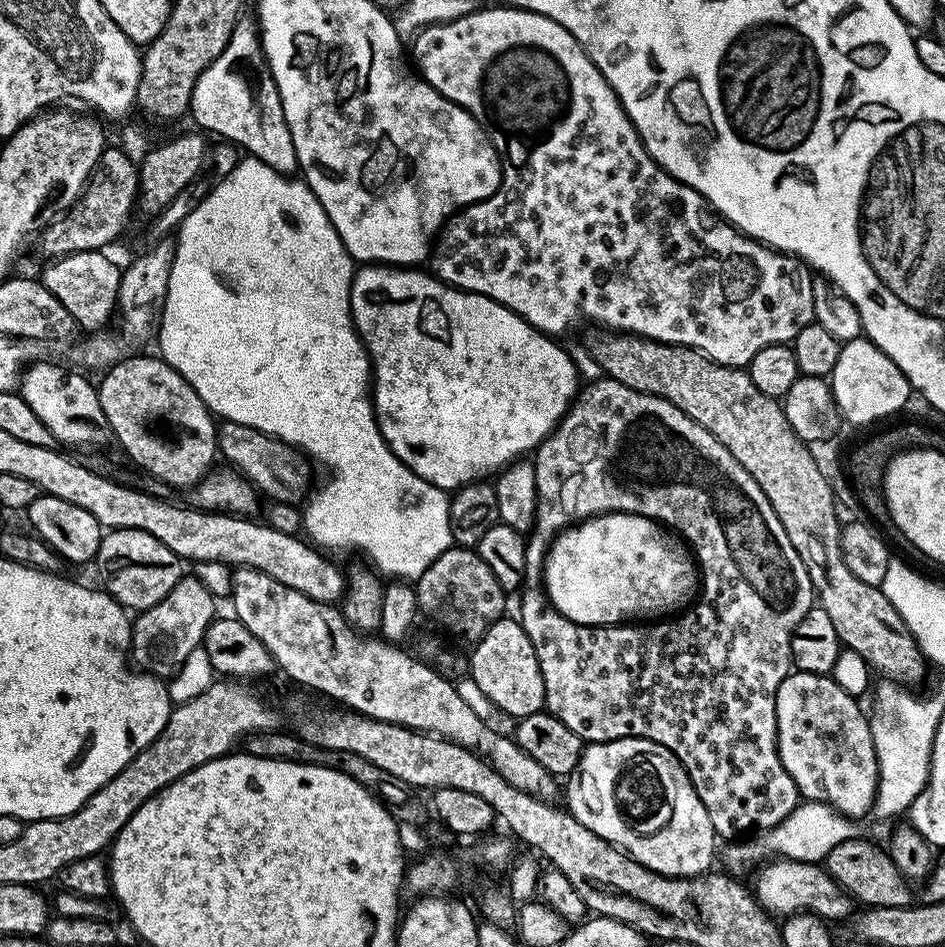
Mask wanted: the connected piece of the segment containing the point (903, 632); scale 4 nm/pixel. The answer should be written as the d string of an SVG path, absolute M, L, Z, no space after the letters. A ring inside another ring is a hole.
M597 332L600 332L597 336L586 340L586 347L607 379L622 382L630 390L660 396L678 406L682 414L710 430L742 462L754 482L762 486L762 494L770 498L770 506L774 506L774 514L778 514L778 522L782 522L782 530L790 538L790 546L798 550L810 574L818 607L830 614L830 623L838 630L841 645L857 652L869 669L877 668L883 679L916 686L912 684L923 678L926 669L924 655L905 628L898 610L886 598L883 587L867 584L850 574L840 545L842 520L836 517L832 488L819 462L812 457L813 449L798 439L786 422L781 401L762 394L744 368L716 364L692 348L659 344L645 336Z

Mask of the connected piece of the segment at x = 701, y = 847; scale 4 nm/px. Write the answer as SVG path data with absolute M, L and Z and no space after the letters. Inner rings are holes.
M607 740L605 744L588 744L584 752L580 755L580 761L575 772L567 777L568 784L568 804L567 811L571 812L574 818L578 818L578 822L582 822L582 826L586 826L586 830L594 830L594 834L598 834L598 838L609 840L615 848L619 848L622 852L627 852L633 856L638 863L646 866L650 870L654 870L663 876L703 876L713 867L712 859L717 859L718 848L716 852L716 843L718 837L714 826L710 822L710 814L706 810L706 806L702 802L702 798L696 796L696 791L692 789L692 783L688 777L688 772L678 762L678 758L670 750L666 750L666 746L655 744L649 740Z

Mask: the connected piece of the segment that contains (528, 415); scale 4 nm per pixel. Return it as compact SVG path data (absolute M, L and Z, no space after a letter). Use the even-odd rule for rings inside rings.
M369 264L355 269L352 278L352 321L368 351L368 359L372 362L372 386L370 395L372 409L376 412L376 421L380 427L382 438L390 446L390 450L411 472L418 474L435 488L455 490L467 484L487 481L504 471L509 464L521 459L525 454L535 453L541 442L560 425L561 418L568 413L572 401L578 395L578 373L576 363L572 361L569 349L559 348L553 337L530 326L518 313L510 311L506 306L486 298L482 294L464 292L454 288L427 271L416 272L412 266L385 266Z

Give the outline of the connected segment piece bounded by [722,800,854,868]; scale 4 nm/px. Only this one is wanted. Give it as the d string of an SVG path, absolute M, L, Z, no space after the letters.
M813 800L801 802L797 804L796 809L788 815L785 820L778 822L778 826L767 829L757 840L752 840L749 844L736 844L740 842L732 842L728 849L723 849L722 860L729 864L732 868L740 868L743 864L752 864L755 860L763 861L765 858L783 858L786 860L801 860L807 864L827 861L830 850L834 850L834 846L838 846L842 842L853 839L852 832L853 821L849 817L840 815L835 808L831 808L829 804L819 804Z

